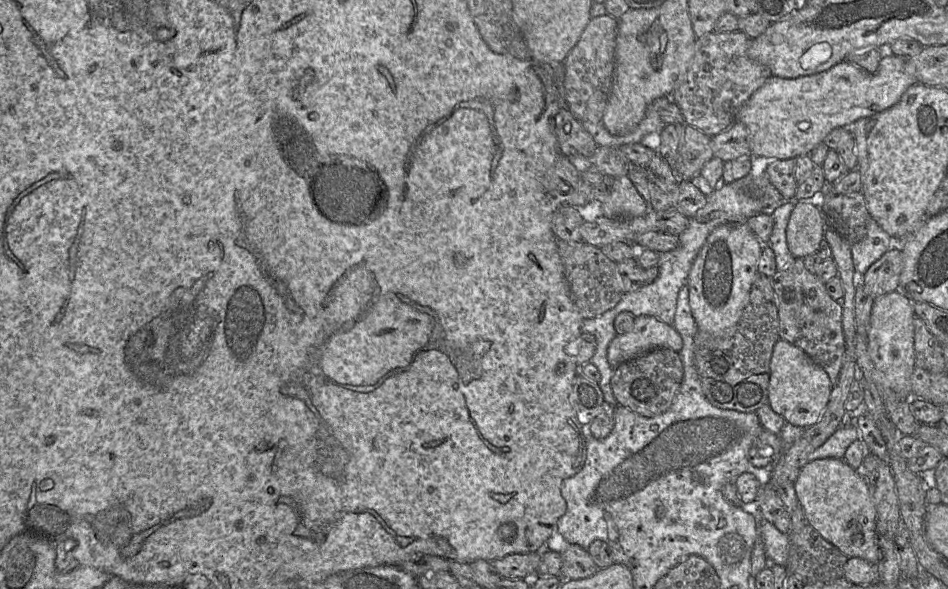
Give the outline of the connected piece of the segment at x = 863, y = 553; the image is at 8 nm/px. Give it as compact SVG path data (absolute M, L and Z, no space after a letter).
M825 458L808 462L794 482L799 504L802 506L808 524L821 536L836 546L849 558L859 557L878 564L879 535L876 531L876 508L865 478L844 459Z

